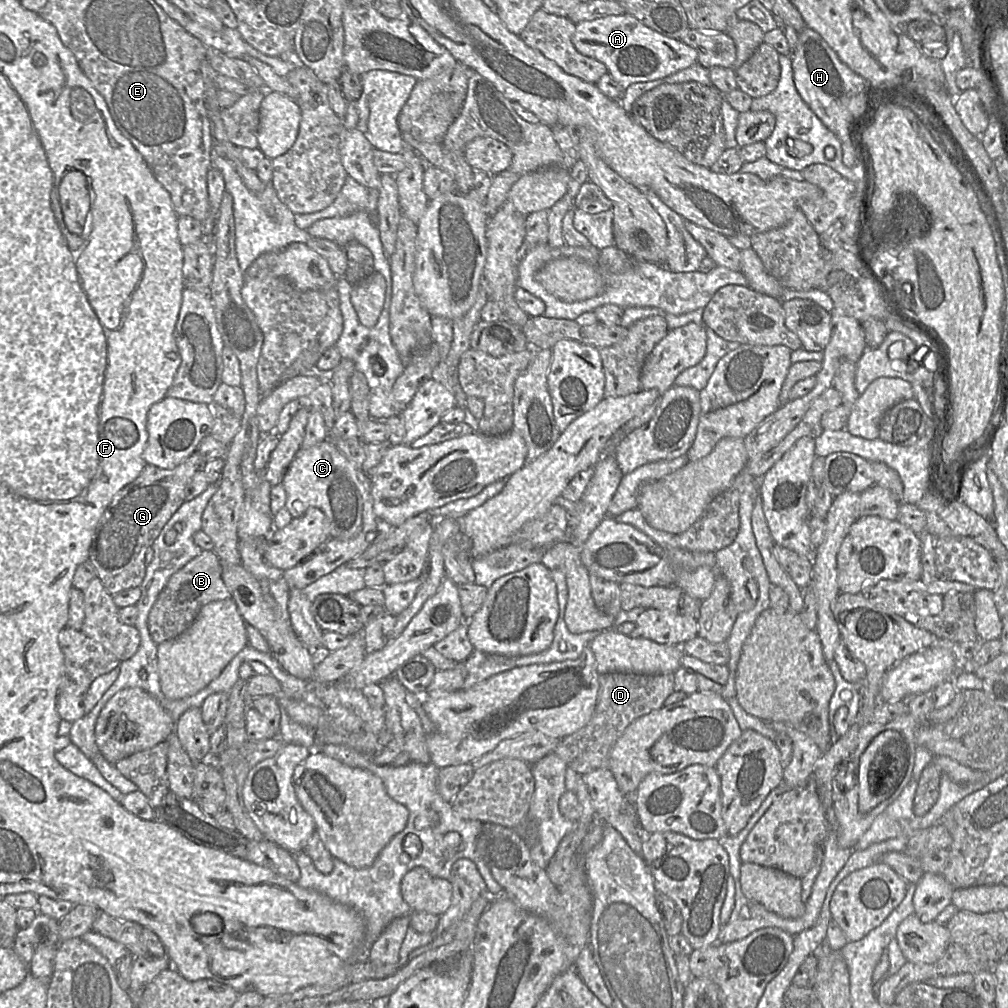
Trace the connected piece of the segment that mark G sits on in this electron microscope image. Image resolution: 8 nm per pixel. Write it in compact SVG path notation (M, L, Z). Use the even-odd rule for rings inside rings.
M197 449L174 469L146 464L141 474L114 496L101 516L89 551L89 561L110 595L141 586L146 574L148 549L186 501L186 487L202 467Z

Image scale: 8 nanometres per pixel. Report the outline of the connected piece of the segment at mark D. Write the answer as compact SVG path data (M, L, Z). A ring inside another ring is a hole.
M611 672L600 674L598 680L598 699L591 720L580 730L563 738L553 751L557 756L565 761L568 767L576 771L579 775L584 775L600 768L609 768L610 753L617 739L621 736L624 730L639 717L662 708L666 698L675 691L674 673L634 674Z

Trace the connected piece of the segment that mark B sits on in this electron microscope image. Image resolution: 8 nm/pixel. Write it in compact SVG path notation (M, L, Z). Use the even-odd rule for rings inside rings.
M203 551L171 576L148 616L149 633L156 645L175 639L184 633L203 606L231 597L223 581L222 570L223 566L216 553Z

